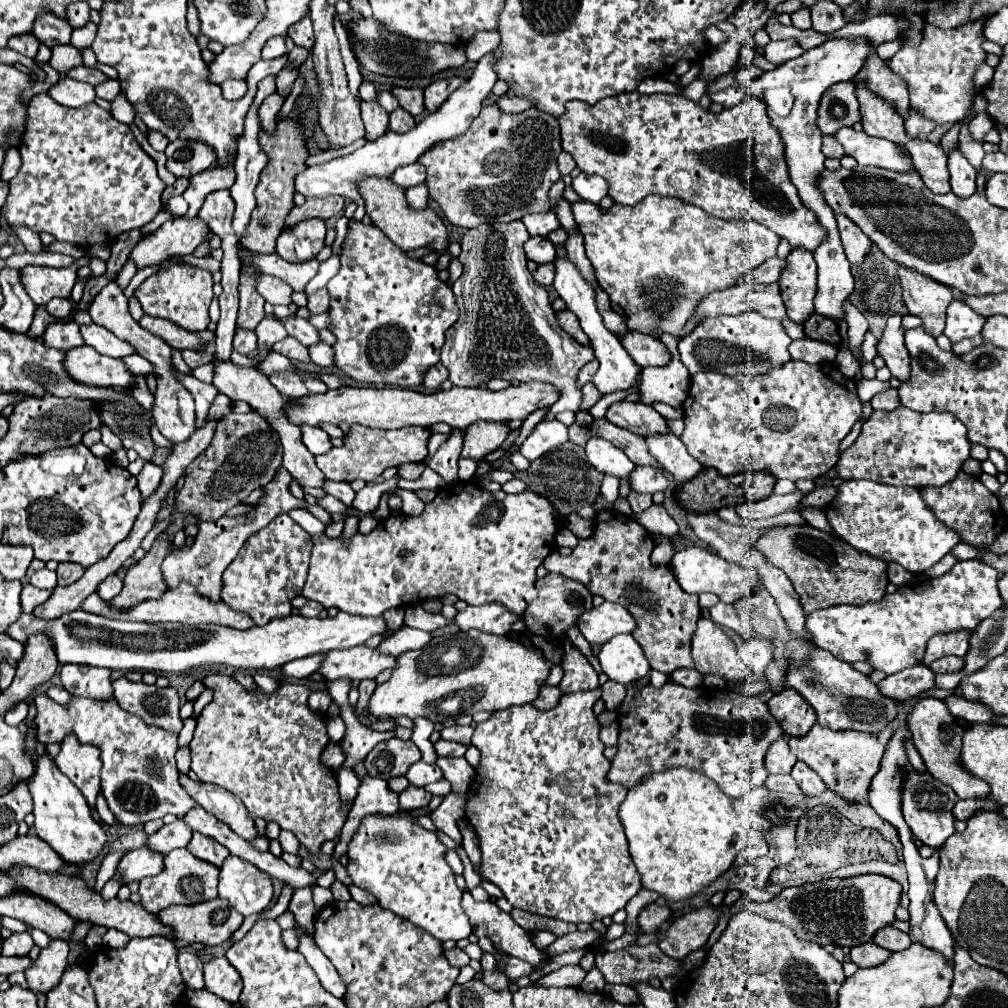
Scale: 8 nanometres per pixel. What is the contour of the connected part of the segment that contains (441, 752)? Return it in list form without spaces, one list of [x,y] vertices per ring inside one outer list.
[[[449,740],[435,742],[437,756],[463,756],[465,750],[467,750],[467,746],[459,744],[459,742],[449,742]]]

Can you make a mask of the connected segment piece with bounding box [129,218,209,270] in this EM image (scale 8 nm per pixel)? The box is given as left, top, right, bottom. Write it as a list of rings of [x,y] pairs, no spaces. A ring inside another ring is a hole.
[[[171,218],[159,230],[145,236],[131,252],[129,260],[141,270],[145,266],[161,264],[171,256],[191,254],[207,236],[209,226],[193,218]]]

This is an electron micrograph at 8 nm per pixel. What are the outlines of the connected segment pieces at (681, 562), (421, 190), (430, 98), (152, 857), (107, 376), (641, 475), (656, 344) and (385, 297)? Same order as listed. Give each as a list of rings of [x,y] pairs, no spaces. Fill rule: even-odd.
[[[693,546],[693,548],[685,548],[681,552],[675,552],[673,560],[669,562],[669,568],[685,592],[689,592],[689,594],[713,592],[721,598],[721,602],[727,602],[727,604],[733,604],[737,598],[747,598],[755,588],[751,570],[745,570],[737,564],[721,560],[721,556],[717,556],[711,550],[701,548],[701,546]]]
[[[419,184],[419,186],[413,186],[413,188],[407,188],[405,190],[405,198],[407,198],[407,204],[413,208],[413,210],[425,210],[427,208],[427,186],[425,184]]]
[[[455,76],[455,78],[443,78],[429,84],[425,88],[425,108],[429,112],[437,110],[461,84],[465,84],[465,80],[467,80],[465,76]]]
[[[139,848],[133,852],[127,852],[121,862],[117,864],[115,876],[121,878],[123,884],[139,882],[147,876],[155,876],[163,870],[163,858],[161,854],[151,852],[149,848]]]
[[[87,344],[65,352],[65,370],[73,376],[73,380],[77,380],[77,384],[85,386],[129,388],[133,384],[133,374],[121,360],[101,356]]]
[[[639,466],[631,474],[631,488],[637,492],[647,492],[655,494],[657,490],[667,490],[669,480],[663,476],[659,468],[649,468],[649,466]]]
[[[625,330],[625,336],[621,336],[623,348],[629,352],[629,356],[639,364],[639,366],[665,366],[671,360],[671,354],[667,346],[651,336],[645,336],[641,332]]]
[[[351,220],[349,228],[347,228],[347,236],[343,242],[343,252],[341,252],[341,268],[337,272],[337,276],[327,284],[329,296],[331,296],[331,306],[329,306],[329,332],[335,334],[337,342],[331,346],[335,352],[335,366],[349,378],[357,380],[357,382],[367,382],[367,384],[377,384],[377,386],[399,386],[399,388],[417,388],[421,384],[421,378],[425,376],[425,372],[429,370],[429,366],[439,362],[439,350],[445,344],[445,332],[457,322],[459,310],[453,298],[453,292],[449,288],[447,282],[443,282],[439,278],[439,272],[435,266],[425,264],[419,258],[411,258],[407,252],[403,252],[401,248],[397,248],[389,236],[385,236],[375,224],[365,226],[361,220]]]

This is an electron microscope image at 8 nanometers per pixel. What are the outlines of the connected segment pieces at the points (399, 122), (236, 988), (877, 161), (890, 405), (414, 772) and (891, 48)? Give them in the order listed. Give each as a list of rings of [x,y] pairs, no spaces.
[[[397,108],[391,114],[389,130],[393,130],[393,132],[409,132],[413,126],[415,126],[415,118],[409,112],[405,112],[403,108]]]
[[[221,956],[211,958],[205,964],[205,988],[227,1002],[237,1002],[243,984],[239,972],[229,964],[225,956]]]
[[[839,128],[835,138],[843,146],[845,154],[853,156],[861,166],[879,166],[895,172],[911,172],[909,158],[897,148],[897,144],[857,132],[853,128]]]
[[[889,388],[887,392],[875,394],[875,396],[871,398],[871,406],[873,406],[873,410],[887,410],[887,412],[897,410],[897,408],[901,406],[899,396],[897,396],[897,390],[895,390],[895,388]]]
[[[419,760],[419,762],[415,762],[415,764],[407,770],[405,778],[409,780],[411,786],[423,788],[423,786],[427,786],[427,784],[431,784],[431,782],[441,780],[441,778],[443,778],[443,772],[441,772],[441,768],[439,768],[437,764],[425,764],[423,760]]]
[[[895,40],[895,42],[885,42],[881,46],[877,46],[877,54],[881,60],[891,60],[893,54],[901,48],[901,40]]]

